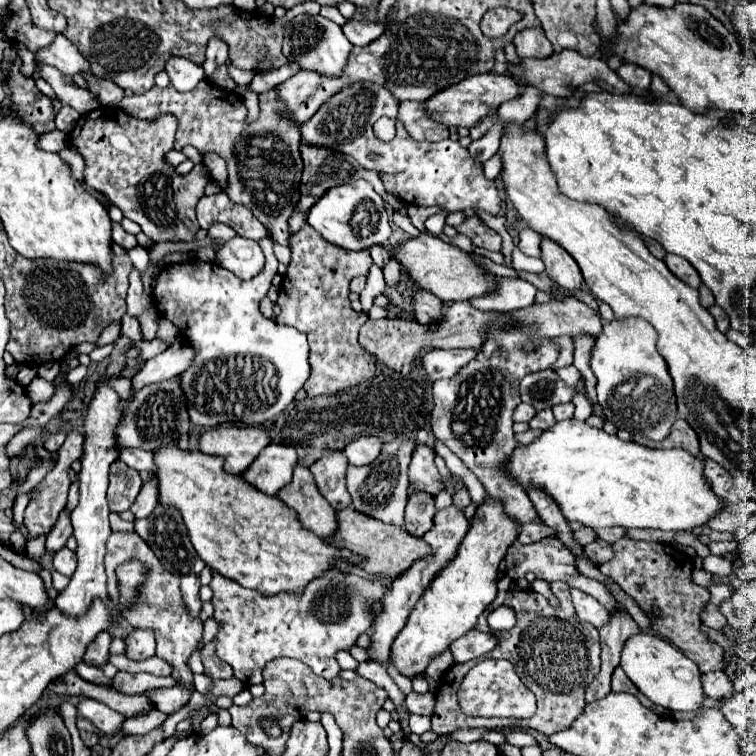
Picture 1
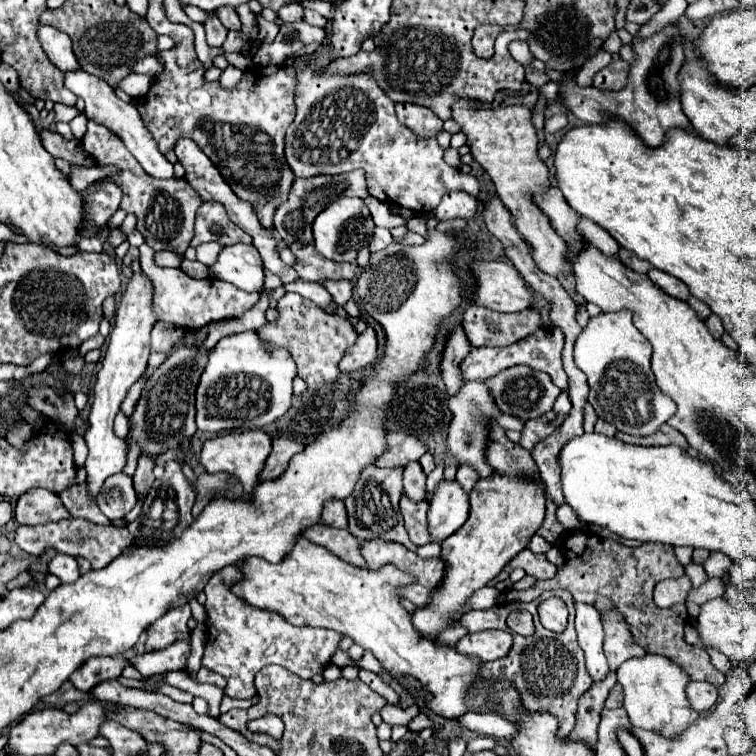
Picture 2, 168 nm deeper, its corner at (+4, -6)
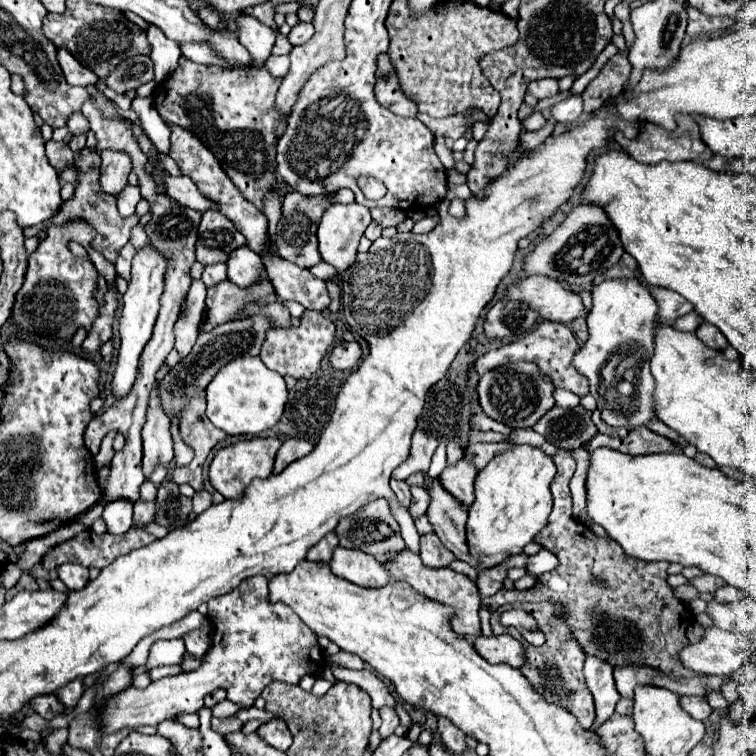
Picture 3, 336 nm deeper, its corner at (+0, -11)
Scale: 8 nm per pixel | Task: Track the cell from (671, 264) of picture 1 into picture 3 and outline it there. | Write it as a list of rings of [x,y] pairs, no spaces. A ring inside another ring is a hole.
[[[650,288],[650,292],[654,300],[658,300],[658,306],[660,306],[658,316],[666,324],[672,324],[676,318],[694,310],[694,306],[676,292],[668,292],[666,288]]]

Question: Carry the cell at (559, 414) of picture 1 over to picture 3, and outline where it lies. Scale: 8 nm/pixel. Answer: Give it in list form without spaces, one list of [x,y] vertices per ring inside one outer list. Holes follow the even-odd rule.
[[[556,388],[554,398],[556,398],[556,404],[562,406],[562,408],[576,408],[578,402],[580,402],[580,398],[576,394],[572,394],[572,392],[564,390],[564,388]]]

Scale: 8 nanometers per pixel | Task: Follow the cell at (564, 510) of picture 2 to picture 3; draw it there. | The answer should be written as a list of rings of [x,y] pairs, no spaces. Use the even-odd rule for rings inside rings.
[[[510,446],[508,450],[496,454],[480,472],[466,458],[458,460],[454,466],[448,464],[442,470],[440,482],[444,488],[464,506],[470,506],[466,524],[468,546],[482,566],[496,566],[500,560],[520,554],[522,548],[544,528],[552,512],[550,484],[554,474],[556,466],[552,456],[534,446]]]

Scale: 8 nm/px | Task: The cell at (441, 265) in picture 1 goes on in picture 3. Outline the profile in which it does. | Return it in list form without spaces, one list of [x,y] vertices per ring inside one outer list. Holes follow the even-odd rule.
[[[530,276],[518,284],[512,284],[506,296],[524,300],[532,310],[540,312],[540,316],[550,322],[570,324],[576,318],[588,316],[582,298],[548,276]]]

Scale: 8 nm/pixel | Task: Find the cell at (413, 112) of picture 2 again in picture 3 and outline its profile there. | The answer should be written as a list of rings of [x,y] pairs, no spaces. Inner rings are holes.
[[[388,54],[378,56],[378,68],[376,68],[376,86],[374,86],[376,100],[384,104],[388,110],[392,110],[398,116],[414,118],[418,114],[418,108],[412,100],[406,98],[398,84],[398,76],[394,66],[390,64]]]

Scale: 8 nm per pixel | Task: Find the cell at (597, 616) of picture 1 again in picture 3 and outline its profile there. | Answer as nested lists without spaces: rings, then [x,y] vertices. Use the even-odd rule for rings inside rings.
[[[586,656],[584,678],[586,678],[588,690],[594,696],[594,708],[596,708],[594,728],[598,728],[614,714],[614,708],[622,696],[616,692],[610,664],[604,664],[602,660]]]

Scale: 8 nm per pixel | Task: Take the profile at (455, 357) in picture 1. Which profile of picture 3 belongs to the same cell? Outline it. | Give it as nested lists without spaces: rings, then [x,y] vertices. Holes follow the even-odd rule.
[[[544,320],[544,322],[540,322],[538,328],[534,328],[526,336],[518,338],[516,342],[504,344],[500,348],[492,348],[484,356],[480,356],[478,362],[476,362],[476,372],[484,374],[484,372],[488,372],[488,370],[492,370],[500,364],[506,364],[506,362],[520,362],[520,360],[536,362],[540,366],[540,370],[554,382],[554,386],[566,388],[566,390],[570,390],[578,396],[586,396],[588,394],[588,378],[580,376],[580,372],[576,372],[576,368],[572,364],[572,358],[576,356],[578,350],[580,350],[580,344],[578,344],[574,332],[568,326]]]

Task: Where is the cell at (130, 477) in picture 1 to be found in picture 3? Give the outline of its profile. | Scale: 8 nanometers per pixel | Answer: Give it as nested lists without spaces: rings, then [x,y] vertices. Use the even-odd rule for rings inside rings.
[[[114,500],[112,504],[106,504],[104,514],[106,532],[110,534],[124,534],[132,526],[132,502],[128,500]]]

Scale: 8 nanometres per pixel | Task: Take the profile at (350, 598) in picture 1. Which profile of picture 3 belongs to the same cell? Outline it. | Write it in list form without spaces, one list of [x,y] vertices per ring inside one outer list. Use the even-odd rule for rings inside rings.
[[[252,576],[252,580],[244,580],[236,590],[212,598],[208,602],[208,620],[214,626],[214,636],[212,636],[212,648],[208,650],[204,664],[194,670],[194,672],[184,672],[178,676],[168,676],[160,678],[156,682],[150,682],[148,688],[138,690],[138,688],[128,688],[124,696],[116,696],[116,704],[112,708],[104,708],[104,734],[116,732],[122,728],[138,728],[138,726],[158,726],[160,722],[174,718],[182,712],[198,712],[202,708],[204,696],[224,688],[228,692],[228,700],[242,704],[242,706],[252,706],[254,700],[262,694],[262,690],[274,682],[286,682],[286,684],[298,684],[302,676],[312,674],[320,676],[320,672],[328,666],[324,652],[320,650],[314,632],[282,602],[270,602],[268,600],[268,578],[266,576]]]

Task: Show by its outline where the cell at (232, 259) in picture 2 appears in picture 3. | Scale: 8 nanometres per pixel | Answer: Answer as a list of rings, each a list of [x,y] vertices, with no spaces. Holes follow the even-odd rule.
[[[240,246],[228,258],[228,280],[240,288],[248,288],[256,282],[256,276],[262,268],[260,256],[248,246]]]

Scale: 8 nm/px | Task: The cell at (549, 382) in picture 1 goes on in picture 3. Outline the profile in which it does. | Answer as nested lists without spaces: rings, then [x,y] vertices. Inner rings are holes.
[[[508,362],[480,376],[476,394],[478,404],[486,416],[510,426],[510,428],[532,428],[550,408],[554,408],[552,396],[554,384],[544,376],[534,362]]]

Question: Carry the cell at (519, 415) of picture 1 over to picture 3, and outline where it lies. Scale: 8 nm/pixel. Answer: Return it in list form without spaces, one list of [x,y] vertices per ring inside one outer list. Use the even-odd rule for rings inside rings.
[[[482,412],[470,418],[470,428],[472,428],[472,430],[482,430],[482,432],[492,430],[492,432],[500,432],[500,434],[504,434],[504,436],[512,432],[512,428],[508,428],[508,426],[504,426],[504,424],[492,420],[492,418],[488,418],[488,416],[484,416]]]

